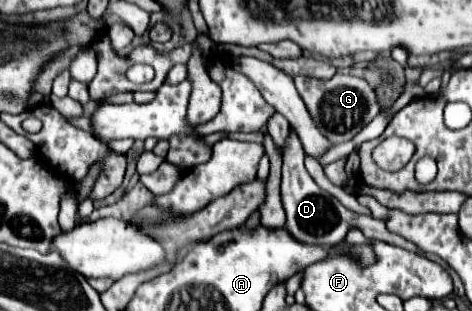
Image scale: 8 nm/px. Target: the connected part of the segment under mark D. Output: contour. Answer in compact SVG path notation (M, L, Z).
M292 132L286 144L286 152L284 152L284 164L282 164L282 184L280 184L280 196L282 196L282 206L286 212L286 226L288 232L292 234L292 238L296 238L302 244L310 244L310 246L322 246L322 248L330 248L336 246L344 240L344 236L348 234L350 228L358 228L364 232L364 236L368 238L376 238L376 240L384 240L392 246L400 246L406 248L410 252L418 252L418 246L408 242L406 238L402 238L400 234L394 234L386 228L386 224L382 220L376 220L372 216L364 216L364 214L356 214L348 208L344 208L332 194L328 194L326 190L322 190L314 178L308 174L306 166L304 166L304 150L302 144L298 140L298 136Z

